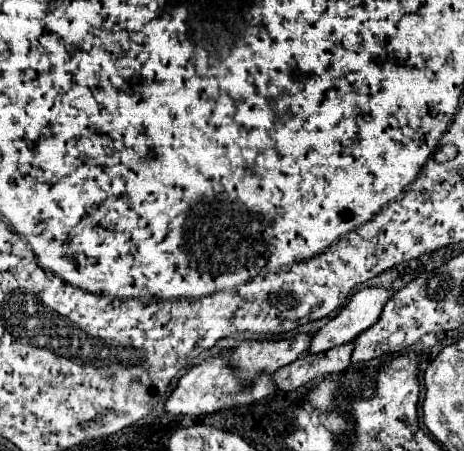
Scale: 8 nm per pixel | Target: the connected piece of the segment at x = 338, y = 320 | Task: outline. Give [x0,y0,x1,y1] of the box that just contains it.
[308,287,392,353]

